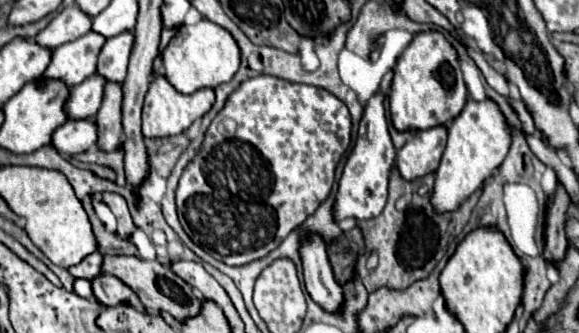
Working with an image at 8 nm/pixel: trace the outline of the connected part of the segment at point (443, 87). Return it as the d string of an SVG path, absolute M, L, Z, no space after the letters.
M440 30L414 34L408 48L394 66L394 80L390 88L390 116L398 130L424 130L446 124L464 108L468 90L462 78L456 48L444 38Z

